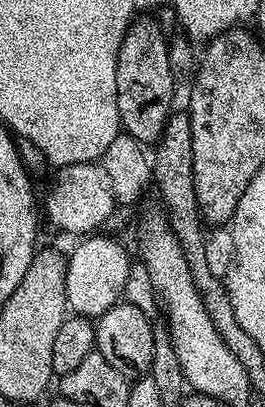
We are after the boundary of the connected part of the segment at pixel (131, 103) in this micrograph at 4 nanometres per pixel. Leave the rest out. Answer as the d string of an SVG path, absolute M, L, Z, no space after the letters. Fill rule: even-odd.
M140 17L131 24L121 43L121 53L117 53L117 109L122 130L131 135L140 145L154 144L162 135L167 119L173 112L171 102L175 99L175 71L171 68L171 51L163 31L151 20Z

